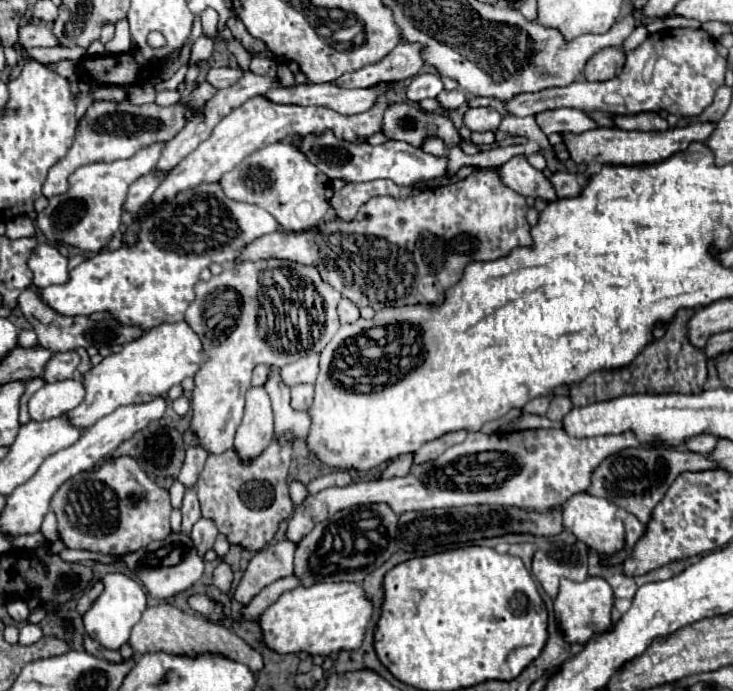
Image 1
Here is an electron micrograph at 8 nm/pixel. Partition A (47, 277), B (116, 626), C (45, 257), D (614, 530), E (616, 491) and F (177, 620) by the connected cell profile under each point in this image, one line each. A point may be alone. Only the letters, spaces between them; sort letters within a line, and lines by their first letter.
A C
B
D
E
F

